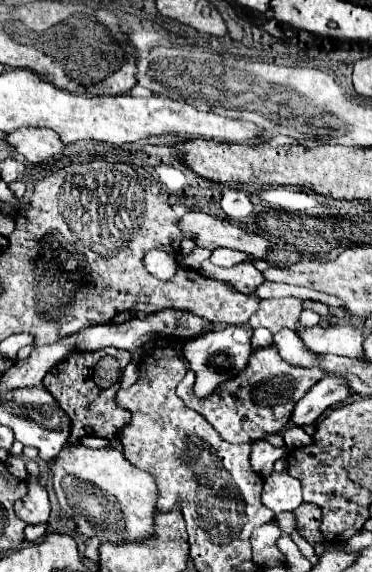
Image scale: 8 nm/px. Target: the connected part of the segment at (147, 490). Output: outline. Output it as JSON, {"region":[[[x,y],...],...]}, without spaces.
{"region":[[[67,445],[51,465],[55,479],[55,493],[59,499],[61,519],[73,521],[75,529],[85,537],[97,537],[101,543],[125,543],[131,539],[155,539],[155,511],[159,489],[155,487],[155,477],[139,471],[135,465],[127,463],[117,449],[89,449]]]}

